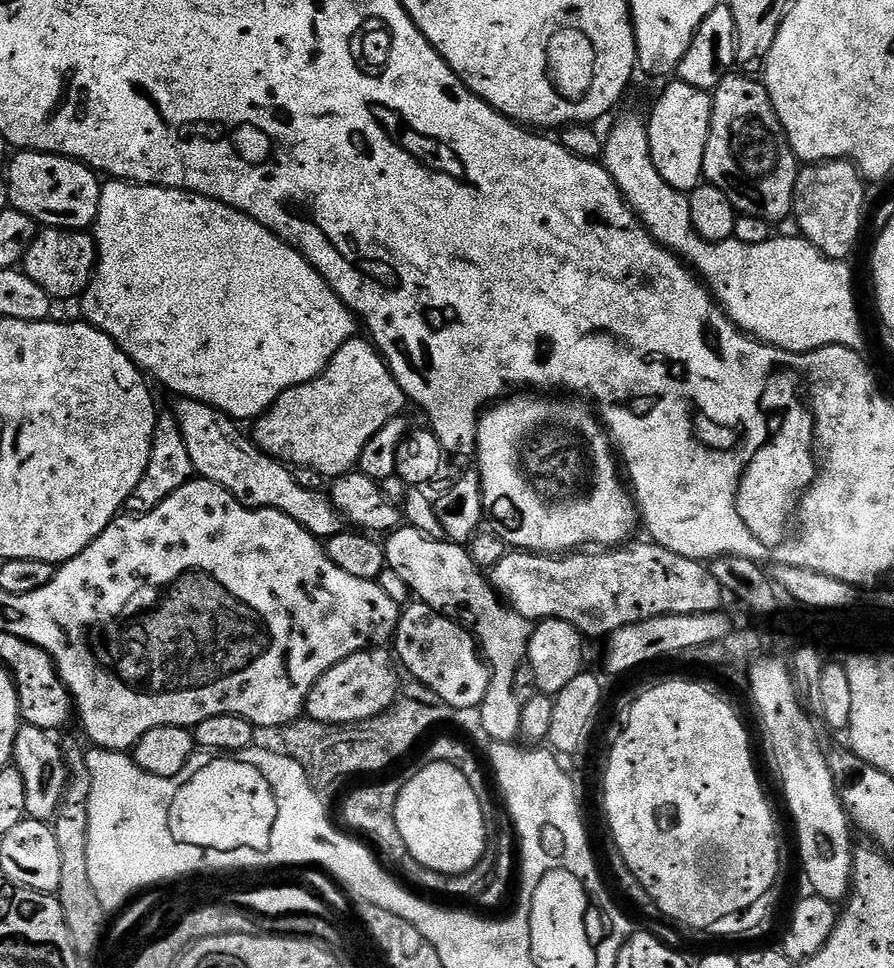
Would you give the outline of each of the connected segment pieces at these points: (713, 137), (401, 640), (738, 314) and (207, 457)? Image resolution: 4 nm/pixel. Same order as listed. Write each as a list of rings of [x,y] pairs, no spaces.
[[[729,74],[722,78],[722,82],[711,93],[711,97],[712,117],[706,138],[704,180],[722,190],[722,194],[730,198],[739,215],[762,218],[769,222],[789,219],[792,216],[798,161],[782,130],[782,122],[774,110],[768,89],[759,79],[743,74]]]
[[[412,602],[401,611],[400,621],[394,633],[394,656],[397,661],[417,680],[425,684],[433,692],[435,699],[441,704],[448,704],[451,708],[479,709],[480,703],[486,698],[490,669],[482,659],[478,641],[463,624],[452,620],[449,616],[442,616],[430,606],[419,602]]]
[[[624,116],[609,132],[606,132],[604,168],[614,178],[624,203],[644,224],[647,232],[659,242],[661,248],[668,248],[680,257],[699,279],[708,286],[712,299],[724,309],[724,313],[740,327],[741,332],[787,352],[813,352],[819,348],[828,348],[837,344],[853,350],[863,349],[864,336],[860,333],[860,316],[856,313],[856,292],[852,289],[852,272],[843,260],[830,260],[799,235],[777,235],[766,242],[758,242],[758,246],[750,246],[738,242],[735,238],[724,240],[720,244],[712,244],[703,240],[694,230],[694,222],[690,222],[690,202],[688,196],[679,192],[654,166],[654,158],[650,154],[648,126],[643,119],[636,116]]]
[[[180,398],[175,402],[177,404],[176,408],[174,407],[174,415],[182,430],[182,438],[186,442],[186,451],[190,453],[192,471],[197,477],[222,486],[230,495],[238,498],[250,508],[273,508],[290,518],[294,518],[294,522],[298,522],[298,526],[305,528],[311,536],[317,538],[325,538],[324,536],[332,536],[328,538],[339,537],[336,535],[343,528],[346,528],[346,521],[343,514],[332,505],[331,495],[325,494],[323,491],[302,490],[302,486],[298,486],[296,481],[295,471],[289,465],[280,463],[273,456],[267,456],[249,437],[247,440],[240,433],[241,425],[231,416],[197,400]]]

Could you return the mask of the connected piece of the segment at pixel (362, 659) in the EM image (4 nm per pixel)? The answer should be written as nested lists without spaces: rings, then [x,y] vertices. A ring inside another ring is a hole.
[[[373,646],[362,652],[355,652],[350,654],[350,658],[346,658],[342,662],[338,662],[330,670],[326,670],[326,674],[322,674],[322,678],[318,678],[318,682],[314,682],[314,686],[310,690],[306,701],[306,716],[309,720],[317,720],[323,724],[360,724],[363,720],[372,720],[378,714],[382,714],[387,708],[391,708],[398,699],[398,693],[396,693],[396,668],[398,672],[398,664],[394,659],[391,651],[383,652],[385,649],[380,646]]]

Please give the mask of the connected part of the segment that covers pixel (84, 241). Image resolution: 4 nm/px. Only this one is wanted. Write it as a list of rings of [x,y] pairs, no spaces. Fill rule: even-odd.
[[[44,228],[37,231],[30,250],[26,250],[22,261],[22,271],[46,294],[52,296],[53,301],[72,300],[84,295],[92,275],[96,273],[96,237],[91,231],[74,228]]]

